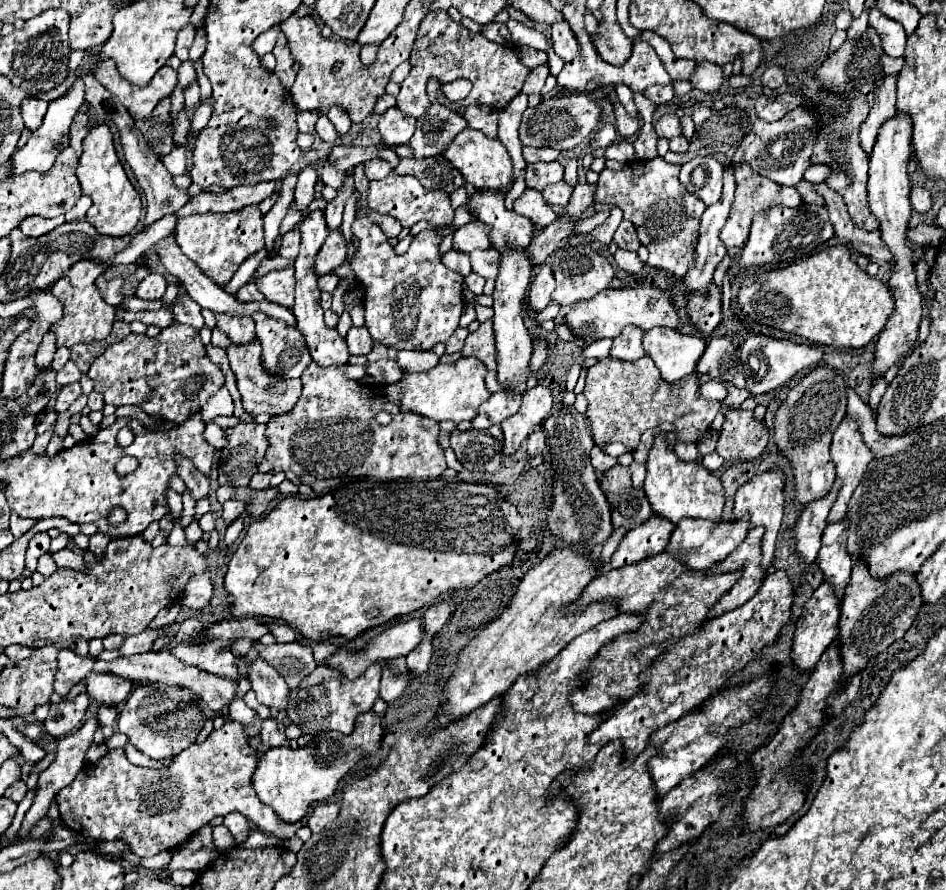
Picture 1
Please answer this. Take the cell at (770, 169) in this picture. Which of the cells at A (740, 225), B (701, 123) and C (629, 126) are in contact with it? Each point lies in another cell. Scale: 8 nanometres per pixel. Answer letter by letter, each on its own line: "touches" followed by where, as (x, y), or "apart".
A: touches (763, 175)
B: touches (742, 140)
C: apart

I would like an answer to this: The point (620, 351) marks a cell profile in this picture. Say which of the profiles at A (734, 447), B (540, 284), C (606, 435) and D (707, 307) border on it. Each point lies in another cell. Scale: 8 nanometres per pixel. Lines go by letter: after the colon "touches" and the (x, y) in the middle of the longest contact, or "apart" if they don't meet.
A: apart
B: apart
C: touches (626, 360)
D: apart

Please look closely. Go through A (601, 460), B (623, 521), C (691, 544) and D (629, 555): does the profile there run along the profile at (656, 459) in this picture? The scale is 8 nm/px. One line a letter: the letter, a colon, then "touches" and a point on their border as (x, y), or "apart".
A: apart
B: touches (648, 501)
C: touches (699, 518)
D: touches (664, 519)

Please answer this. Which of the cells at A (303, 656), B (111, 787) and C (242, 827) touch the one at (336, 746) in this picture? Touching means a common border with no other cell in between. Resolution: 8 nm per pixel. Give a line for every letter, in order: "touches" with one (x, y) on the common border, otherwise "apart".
A: apart
B: touches (265, 803)
C: apart

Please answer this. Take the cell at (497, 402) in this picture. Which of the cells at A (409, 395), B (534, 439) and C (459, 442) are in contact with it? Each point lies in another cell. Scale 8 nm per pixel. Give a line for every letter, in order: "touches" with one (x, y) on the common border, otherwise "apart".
A: touches (480, 406)
B: apart
C: touches (486, 428)

